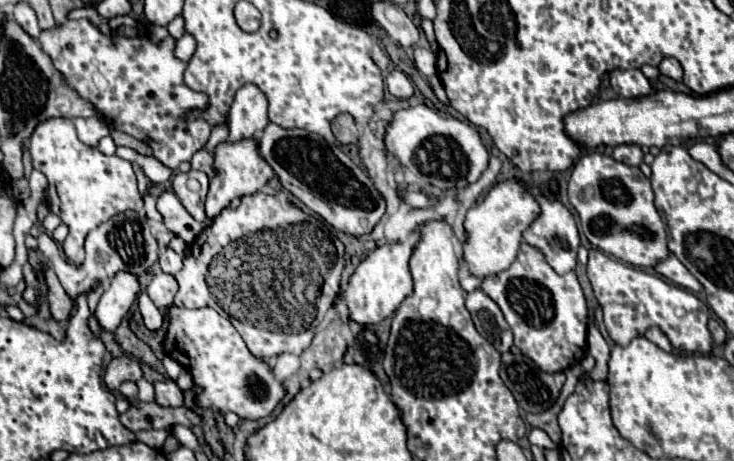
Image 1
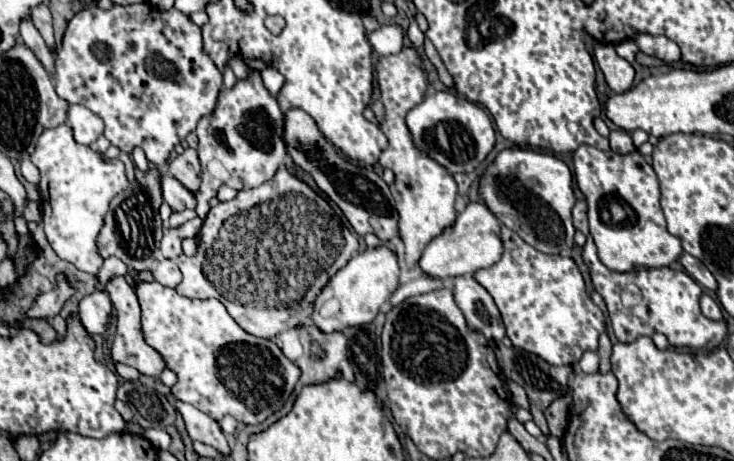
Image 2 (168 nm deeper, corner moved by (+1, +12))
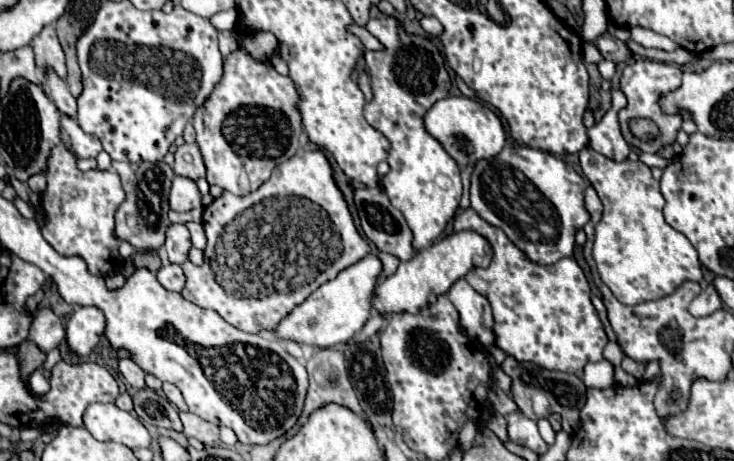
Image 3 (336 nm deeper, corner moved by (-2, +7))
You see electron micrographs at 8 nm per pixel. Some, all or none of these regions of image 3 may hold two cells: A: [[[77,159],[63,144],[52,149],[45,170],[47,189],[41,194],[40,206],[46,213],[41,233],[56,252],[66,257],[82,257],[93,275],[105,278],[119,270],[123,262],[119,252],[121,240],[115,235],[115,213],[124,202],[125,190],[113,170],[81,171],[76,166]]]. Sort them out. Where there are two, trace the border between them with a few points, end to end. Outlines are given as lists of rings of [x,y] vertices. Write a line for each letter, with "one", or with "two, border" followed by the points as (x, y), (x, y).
A: one

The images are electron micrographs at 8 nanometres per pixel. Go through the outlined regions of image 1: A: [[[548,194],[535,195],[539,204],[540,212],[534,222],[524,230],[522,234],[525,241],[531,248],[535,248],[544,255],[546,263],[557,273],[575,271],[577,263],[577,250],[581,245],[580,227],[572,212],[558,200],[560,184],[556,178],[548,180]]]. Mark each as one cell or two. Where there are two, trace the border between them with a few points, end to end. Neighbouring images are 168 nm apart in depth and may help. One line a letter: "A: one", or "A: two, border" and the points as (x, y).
A: one

